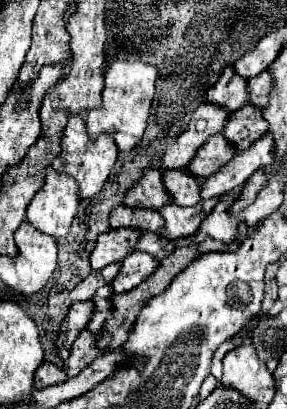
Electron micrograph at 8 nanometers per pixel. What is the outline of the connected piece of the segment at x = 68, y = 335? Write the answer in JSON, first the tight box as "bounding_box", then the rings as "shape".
{"bounding_box":[56,301,94,361],"shape":[[[74,301],[70,305],[70,311],[66,315],[66,321],[60,327],[58,339],[56,339],[56,347],[58,347],[58,355],[66,361],[70,357],[70,347],[74,343],[74,339],[80,335],[82,329],[86,329],[86,325],[90,323],[94,315],[94,301]]]}

